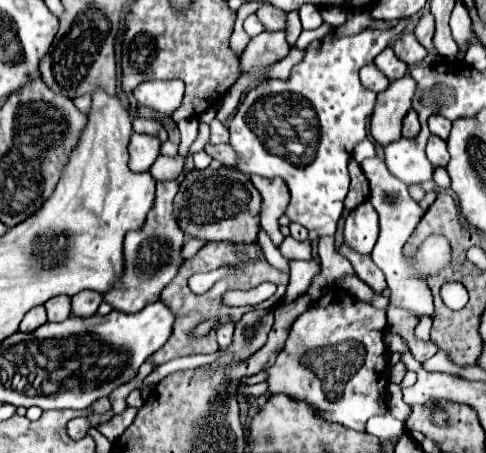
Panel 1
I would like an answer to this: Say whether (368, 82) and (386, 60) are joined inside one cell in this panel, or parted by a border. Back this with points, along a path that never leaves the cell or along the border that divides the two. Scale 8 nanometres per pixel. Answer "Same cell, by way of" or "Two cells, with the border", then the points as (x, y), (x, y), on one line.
Two cells, with the border (374, 63), (376, 65), (376, 68), (378, 68), (378, 70), (382, 72), (382, 74), (386, 76), (388, 80), (391, 81)

